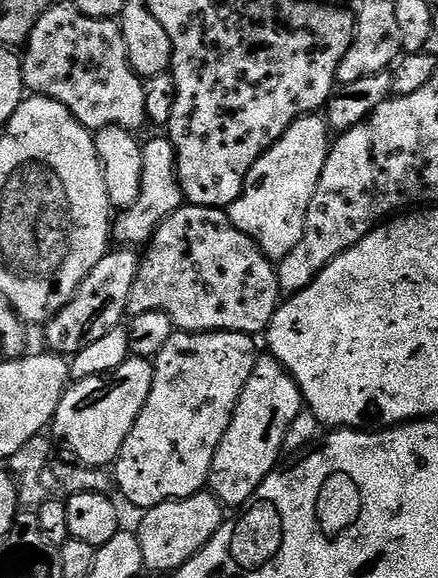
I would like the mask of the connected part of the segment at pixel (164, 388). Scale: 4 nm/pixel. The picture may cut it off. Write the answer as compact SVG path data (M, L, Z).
M174 331L171 342L167 342L167 346L163 346L163 350L155 358L151 394L147 394L147 402L143 406L139 418L135 418L135 426L131 426L131 430L127 434L127 438L123 442L123 446L111 468L112 475L115 477L115 488L118 488L125 495L127 503L134 504L135 507L141 508L140 510L148 510L168 500L182 500L188 496L193 496L208 485L209 471L211 470L211 462L215 458L215 450L219 446L219 442L223 442L223 434L227 434L227 426L231 422L235 406L243 394L243 386L247 386L247 378L251 378L251 370L255 366L259 355L259 349L253 345L253 340L252 335L244 332Z

